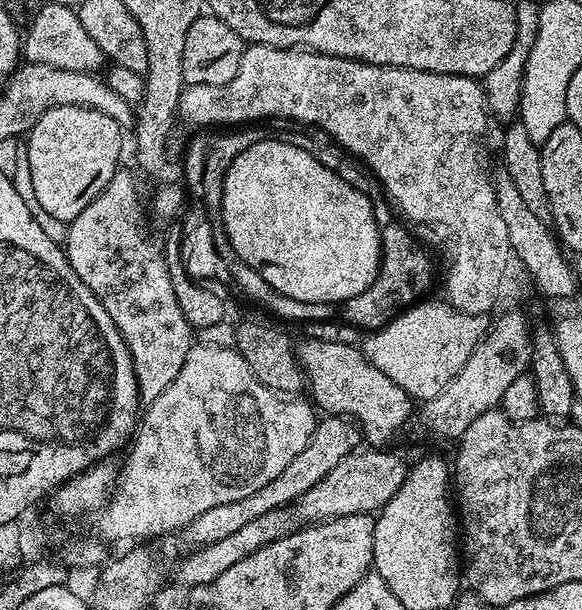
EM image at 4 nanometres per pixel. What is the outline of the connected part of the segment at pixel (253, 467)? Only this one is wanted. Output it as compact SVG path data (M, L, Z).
M193 343L190 354L186 354L186 362L182 362L182 370L178 370L178 378L174 378L174 382L170 382L170 386L166 386L166 390L162 390L162 394L158 394L158 398L154 398L139 417L136 431L127 449L128 457L125 458L124 464L122 460L122 467L118 472L116 489L112 492L107 506L101 508L95 517L96 528L100 531L99 539L104 542L113 542L118 539L148 542L151 536L164 536L167 532L179 533L181 528L194 522L198 514L206 514L206 510L210 510L213 506L226 506L226 502L238 502L238 498L246 498L246 494L254 494L254 490L259 490L261 486L266 486L266 482L278 478L278 474L282 474L282 470L286 470L290 462L294 462L294 457L302 454L306 442L310 442L310 434L314 434L316 429L318 416L313 405L307 399L306 401L300 399L304 398L285 398L281 393L267 388L250 370L246 358L242 358L242 354L236 351L235 347L219 348L216 344Z

